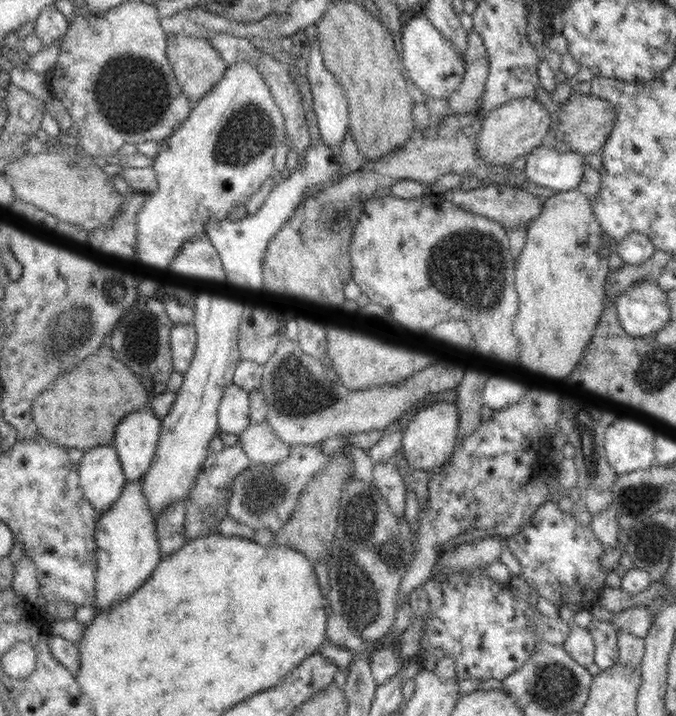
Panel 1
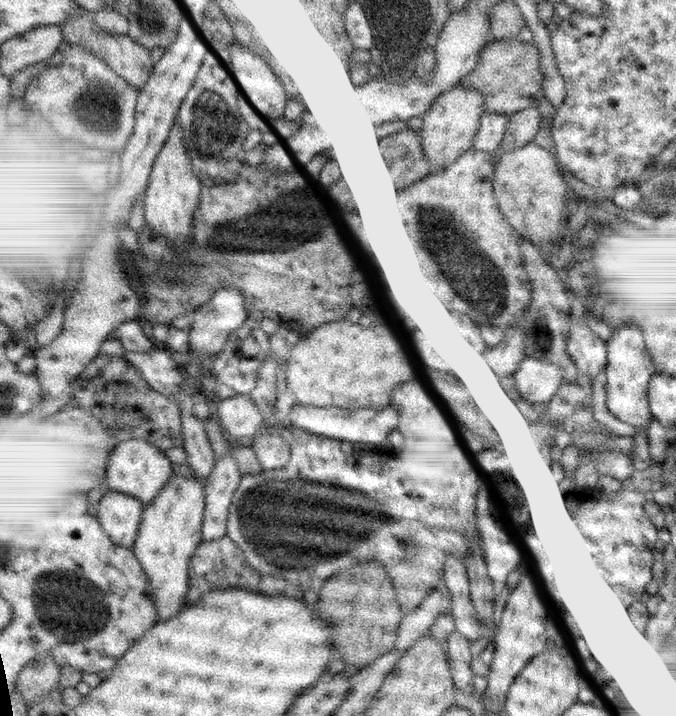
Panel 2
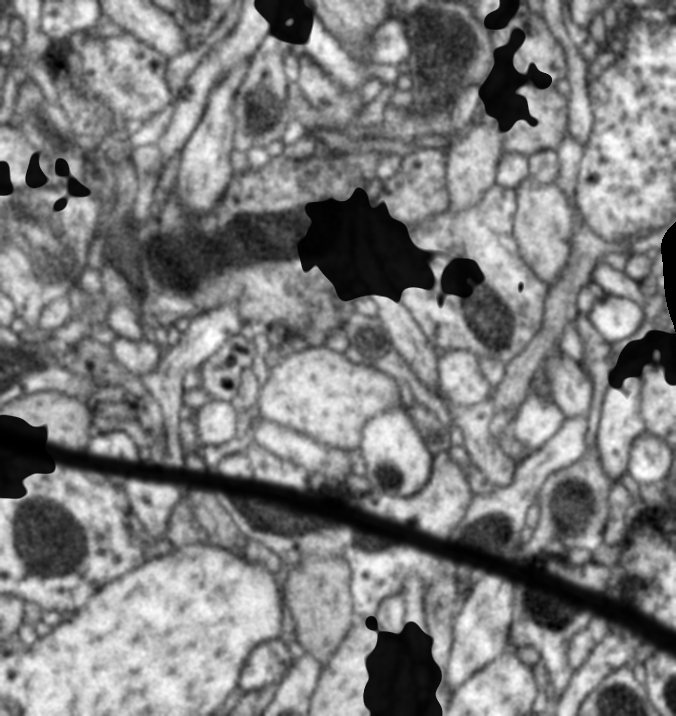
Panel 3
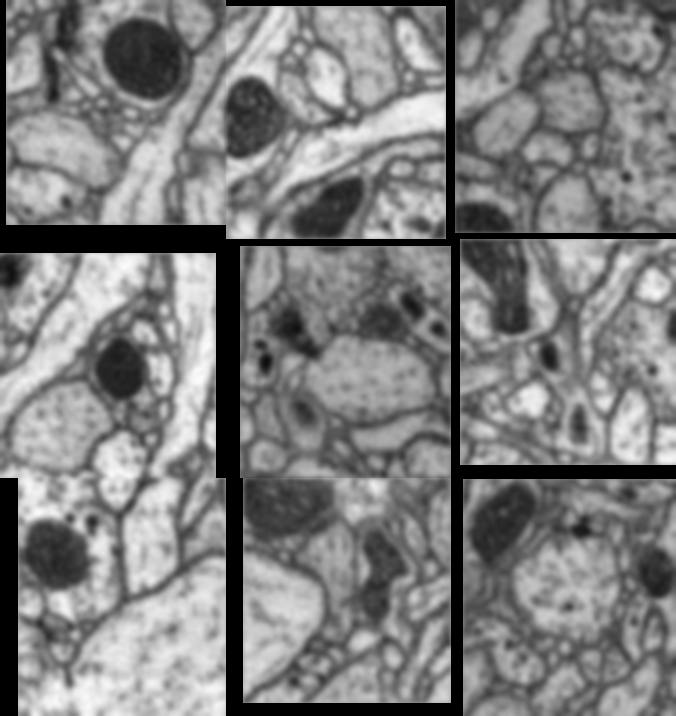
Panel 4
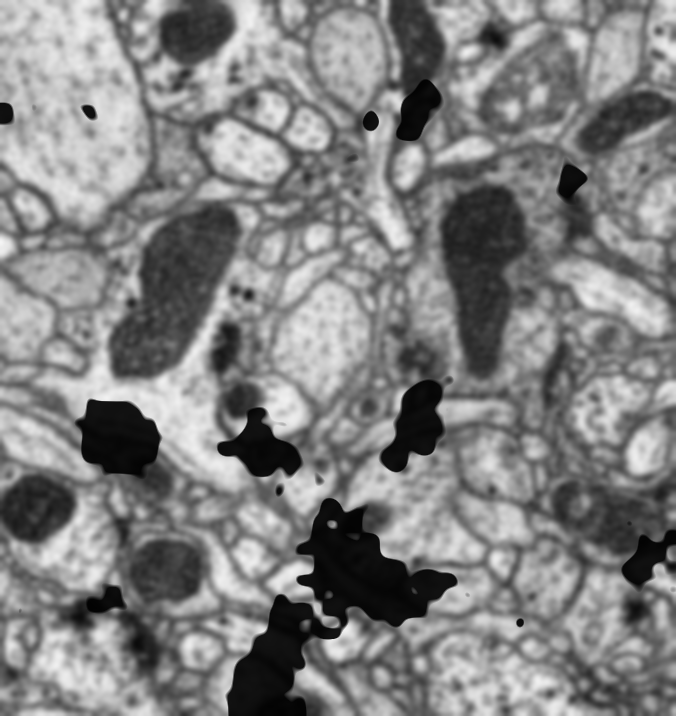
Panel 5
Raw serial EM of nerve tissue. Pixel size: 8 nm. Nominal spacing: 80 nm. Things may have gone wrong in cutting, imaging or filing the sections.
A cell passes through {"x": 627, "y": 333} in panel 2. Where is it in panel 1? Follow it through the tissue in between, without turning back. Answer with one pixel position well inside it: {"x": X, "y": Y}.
{"x": 629, "y": 441}

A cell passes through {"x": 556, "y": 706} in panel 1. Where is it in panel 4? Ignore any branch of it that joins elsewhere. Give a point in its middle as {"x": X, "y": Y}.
{"x": 565, "y": 681}

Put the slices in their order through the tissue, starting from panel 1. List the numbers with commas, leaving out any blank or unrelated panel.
1, 4, 2, 3, 5

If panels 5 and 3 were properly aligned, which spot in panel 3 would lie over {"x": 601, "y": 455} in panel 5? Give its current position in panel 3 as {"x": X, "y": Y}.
{"x": 382, "y": 88}

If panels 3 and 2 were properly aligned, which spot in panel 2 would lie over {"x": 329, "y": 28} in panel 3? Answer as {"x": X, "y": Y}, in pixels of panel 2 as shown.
{"x": 249, "y": 45}

